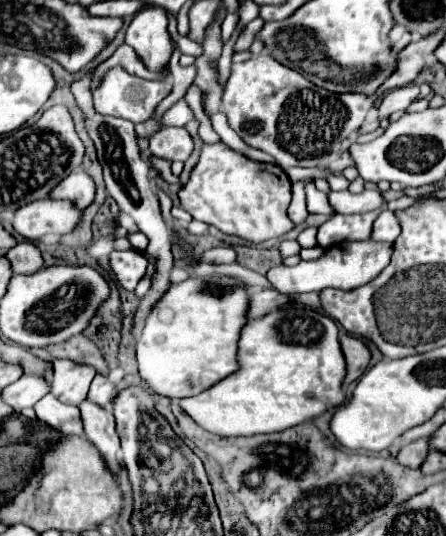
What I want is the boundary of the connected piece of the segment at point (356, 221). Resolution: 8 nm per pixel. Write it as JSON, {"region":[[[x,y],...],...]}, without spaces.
{"region":[[[384,208],[366,214],[334,214],[318,228],[318,244],[330,248],[346,240],[368,240],[372,234],[372,222]]]}

